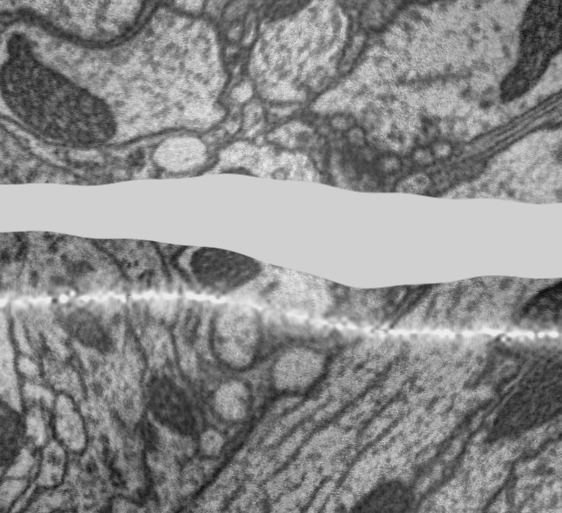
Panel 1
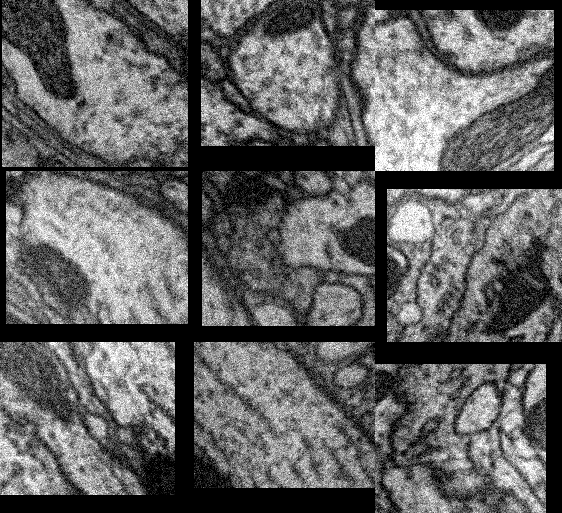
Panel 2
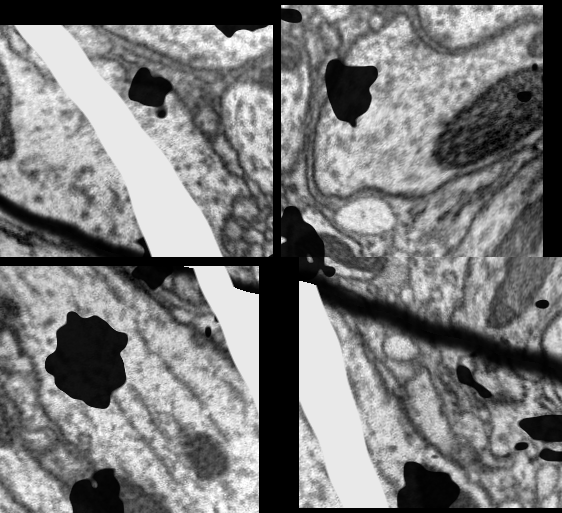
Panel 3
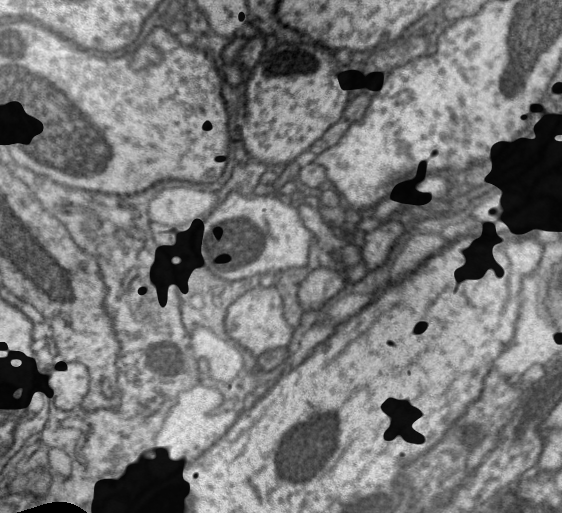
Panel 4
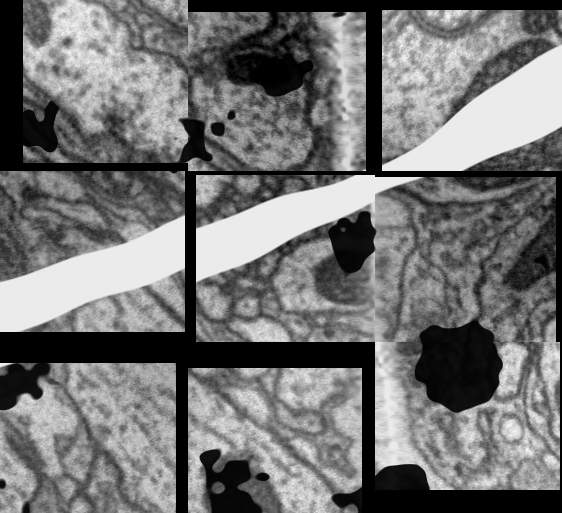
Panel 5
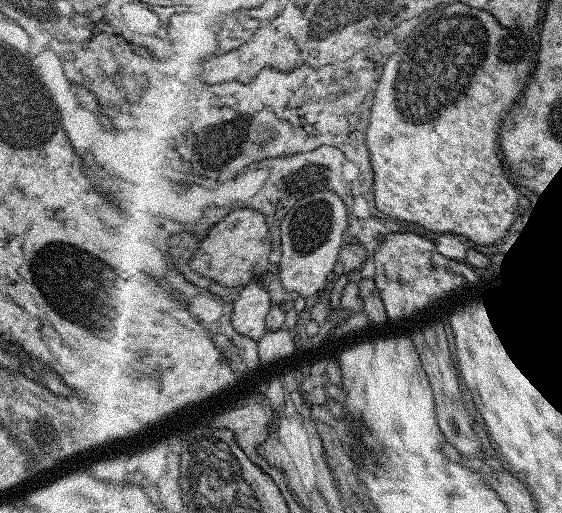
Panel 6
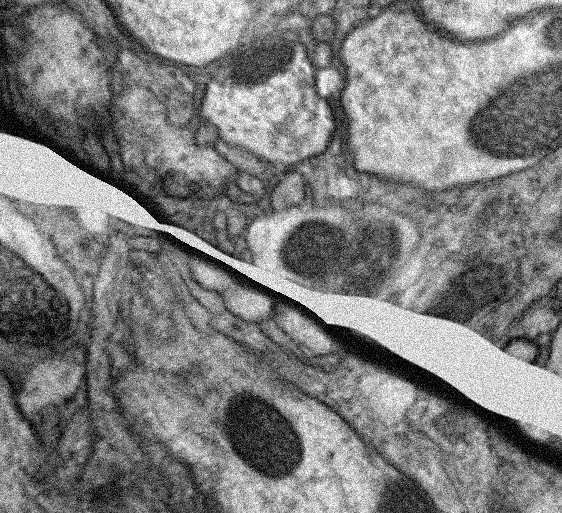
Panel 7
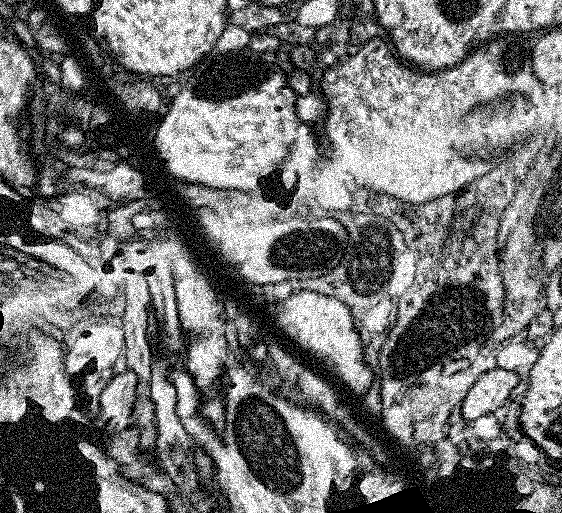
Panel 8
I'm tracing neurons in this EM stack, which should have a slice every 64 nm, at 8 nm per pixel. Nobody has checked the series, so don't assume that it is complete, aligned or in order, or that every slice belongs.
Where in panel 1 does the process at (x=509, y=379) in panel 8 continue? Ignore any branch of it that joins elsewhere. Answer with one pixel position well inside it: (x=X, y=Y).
(x=69, y=429)

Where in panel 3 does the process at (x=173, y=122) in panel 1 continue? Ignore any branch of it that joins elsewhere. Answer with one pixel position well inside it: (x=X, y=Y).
(x=442, y=118)

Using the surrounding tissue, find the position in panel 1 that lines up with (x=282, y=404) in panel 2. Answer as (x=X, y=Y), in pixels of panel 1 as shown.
(x=273, y=465)

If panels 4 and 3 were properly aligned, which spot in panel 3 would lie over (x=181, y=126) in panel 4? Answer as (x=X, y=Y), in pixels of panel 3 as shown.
(x=362, y=130)

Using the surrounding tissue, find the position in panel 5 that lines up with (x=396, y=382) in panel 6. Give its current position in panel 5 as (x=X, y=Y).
(x=159, y=90)

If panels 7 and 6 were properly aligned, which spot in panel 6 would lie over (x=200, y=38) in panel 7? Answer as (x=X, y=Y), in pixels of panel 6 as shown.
(x=480, y=318)

